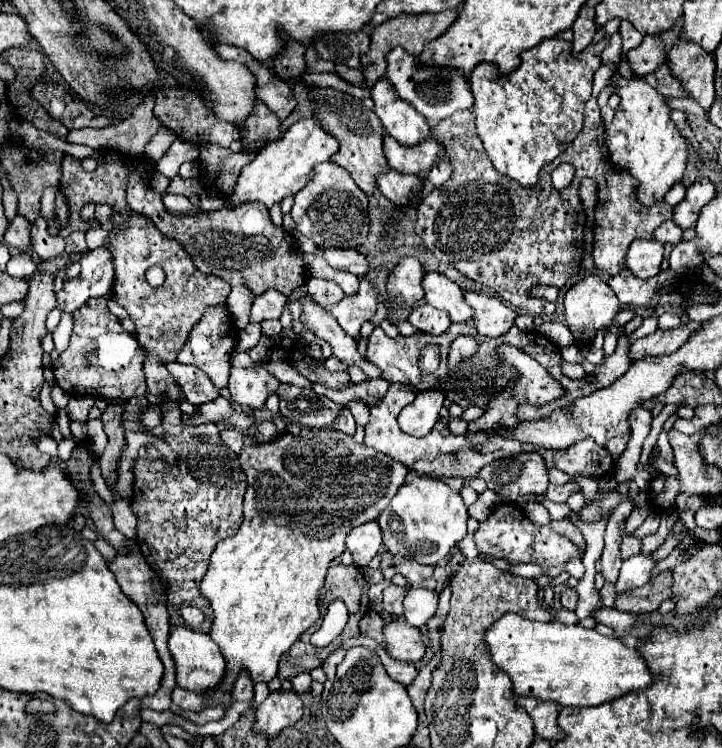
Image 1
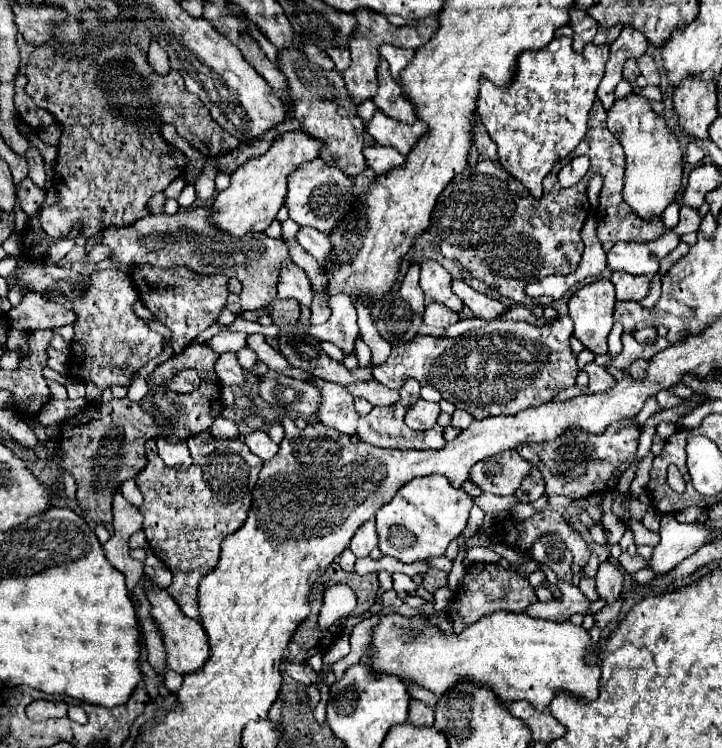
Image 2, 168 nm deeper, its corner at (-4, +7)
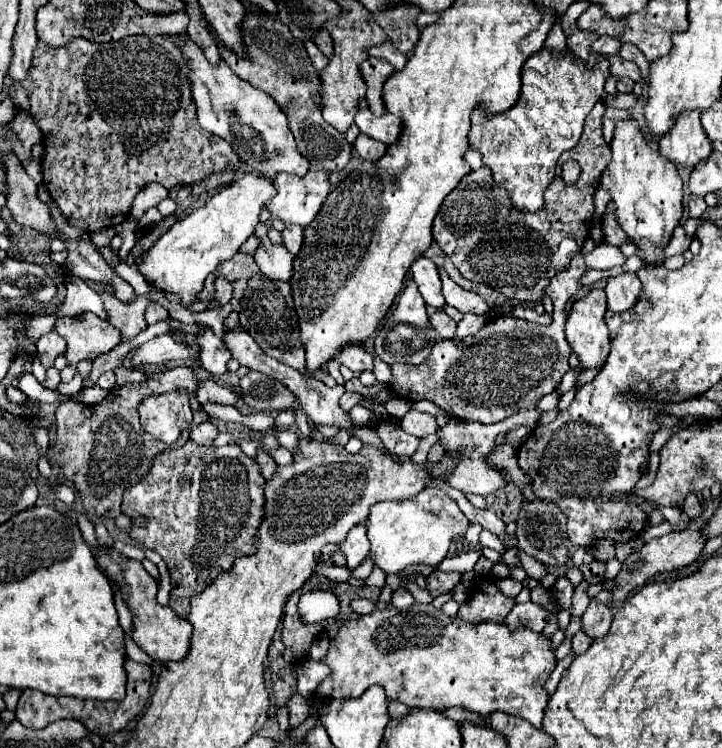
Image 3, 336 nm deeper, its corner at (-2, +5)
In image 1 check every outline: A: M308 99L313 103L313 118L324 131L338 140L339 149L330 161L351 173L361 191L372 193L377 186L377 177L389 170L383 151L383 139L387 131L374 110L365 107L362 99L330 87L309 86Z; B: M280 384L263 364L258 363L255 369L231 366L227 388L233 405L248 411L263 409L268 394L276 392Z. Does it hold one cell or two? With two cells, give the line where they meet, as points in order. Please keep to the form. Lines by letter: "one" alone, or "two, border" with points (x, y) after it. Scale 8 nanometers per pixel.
A: one
B: one

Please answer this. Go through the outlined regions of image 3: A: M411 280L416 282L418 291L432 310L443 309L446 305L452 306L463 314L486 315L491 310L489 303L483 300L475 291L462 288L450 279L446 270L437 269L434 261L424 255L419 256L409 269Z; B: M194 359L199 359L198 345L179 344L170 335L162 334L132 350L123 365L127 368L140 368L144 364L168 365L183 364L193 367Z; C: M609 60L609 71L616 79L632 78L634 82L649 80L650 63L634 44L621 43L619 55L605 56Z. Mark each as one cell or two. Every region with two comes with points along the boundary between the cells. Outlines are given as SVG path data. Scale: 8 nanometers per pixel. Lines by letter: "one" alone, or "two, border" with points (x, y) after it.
A: two, border (438, 269), (441, 293), (446, 304)
B: one
C: two, border (618, 55), (634, 63), (639, 70), (641, 81)

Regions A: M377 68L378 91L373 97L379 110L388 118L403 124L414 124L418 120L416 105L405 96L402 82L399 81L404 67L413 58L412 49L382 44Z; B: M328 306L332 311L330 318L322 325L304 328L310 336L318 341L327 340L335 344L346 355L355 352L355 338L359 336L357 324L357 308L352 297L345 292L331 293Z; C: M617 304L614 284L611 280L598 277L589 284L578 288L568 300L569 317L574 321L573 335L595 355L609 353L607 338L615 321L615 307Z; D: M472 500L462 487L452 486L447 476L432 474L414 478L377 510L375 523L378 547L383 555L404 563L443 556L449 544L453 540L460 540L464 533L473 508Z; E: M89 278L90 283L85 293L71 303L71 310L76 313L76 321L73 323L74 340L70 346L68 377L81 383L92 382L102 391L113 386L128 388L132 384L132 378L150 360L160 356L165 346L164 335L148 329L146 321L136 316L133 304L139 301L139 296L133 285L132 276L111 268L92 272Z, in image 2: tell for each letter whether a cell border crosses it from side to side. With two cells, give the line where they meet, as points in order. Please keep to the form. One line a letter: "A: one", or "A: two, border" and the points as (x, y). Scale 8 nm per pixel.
A: two, border (381, 59), (388, 64), (390, 75), (398, 81)
B: one
C: one
D: one
E: one

